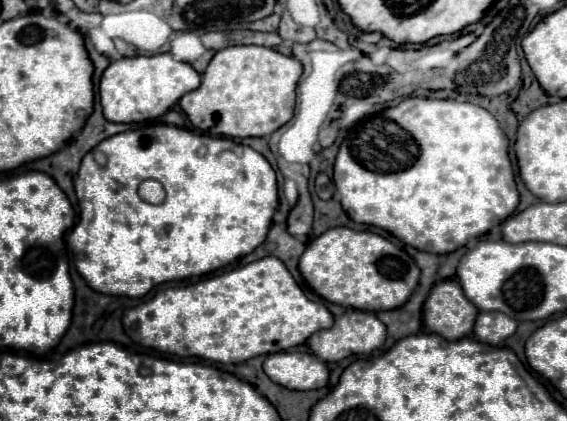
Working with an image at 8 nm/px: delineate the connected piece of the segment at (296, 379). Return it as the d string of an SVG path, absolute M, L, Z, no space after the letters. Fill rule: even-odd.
M298 351L268 355L264 373L286 389L320 389L328 383L328 367L316 355Z

